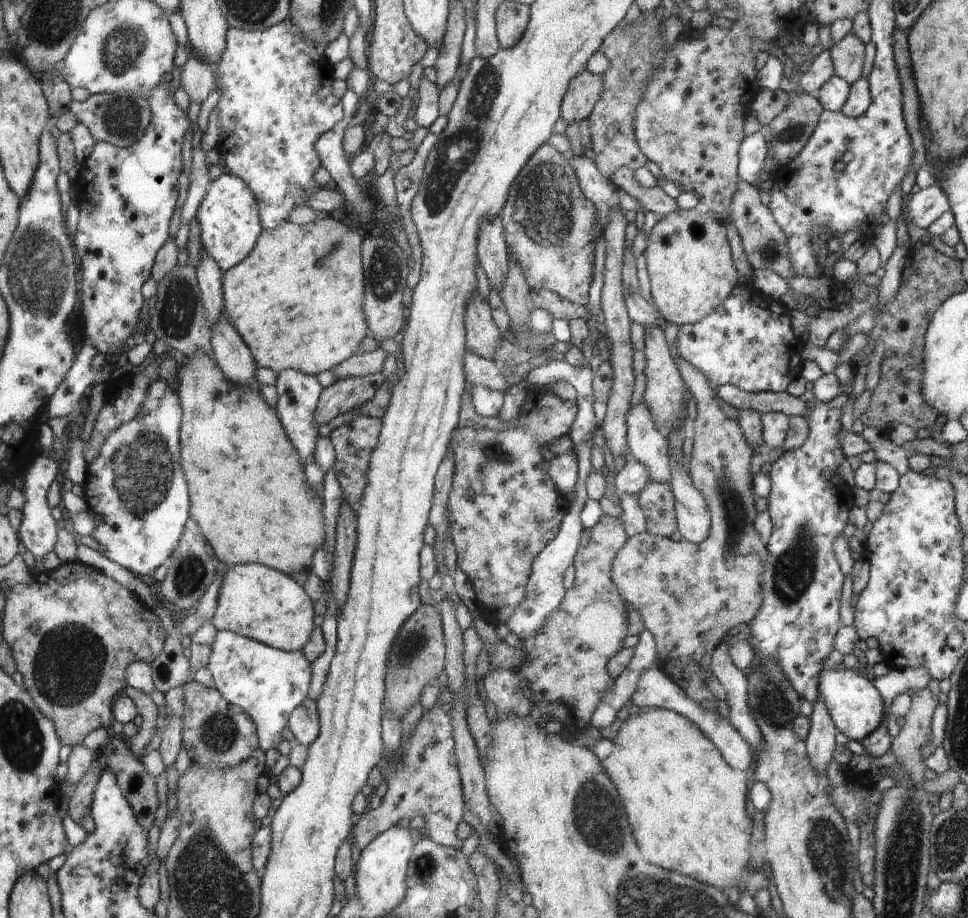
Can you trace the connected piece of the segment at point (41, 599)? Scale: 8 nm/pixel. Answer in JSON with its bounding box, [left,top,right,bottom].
[1,560,166,747]

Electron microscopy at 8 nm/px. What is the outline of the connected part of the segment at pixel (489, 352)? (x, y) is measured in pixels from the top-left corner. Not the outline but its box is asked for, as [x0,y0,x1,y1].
[466,293,501,359]

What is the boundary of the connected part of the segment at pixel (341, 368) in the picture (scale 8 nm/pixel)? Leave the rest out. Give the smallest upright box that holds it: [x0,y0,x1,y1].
[333,346,387,379]

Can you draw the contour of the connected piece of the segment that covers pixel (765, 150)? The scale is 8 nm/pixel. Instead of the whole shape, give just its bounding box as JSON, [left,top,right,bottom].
[739,131,769,184]

